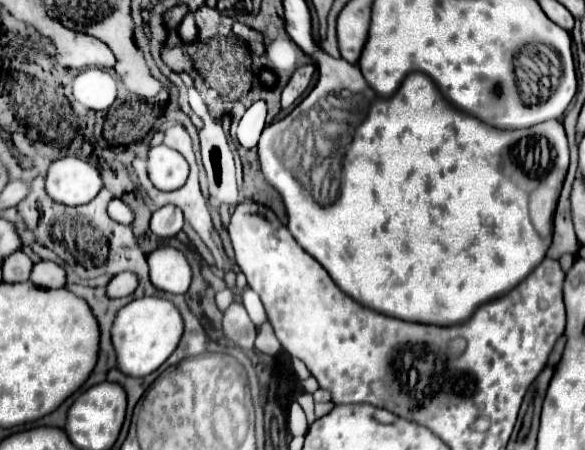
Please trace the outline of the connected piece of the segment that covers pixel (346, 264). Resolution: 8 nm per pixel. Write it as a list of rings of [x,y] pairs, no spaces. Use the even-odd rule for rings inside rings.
[[[409,73],[393,97],[377,97],[371,103],[369,115],[353,135],[353,147],[345,153],[343,195],[333,205],[321,207],[309,199],[285,165],[271,171],[263,165],[263,175],[283,197],[289,215],[287,227],[295,241],[327,269],[341,291],[389,317],[447,327],[463,323],[483,303],[509,293],[545,259],[549,241],[541,239],[529,221],[529,193],[541,181],[561,189],[567,167],[569,147],[561,121],[545,121],[517,131],[493,129],[445,101],[425,73]],[[529,135],[549,141],[549,169],[537,183],[525,179],[523,165],[511,155],[517,139]]]

